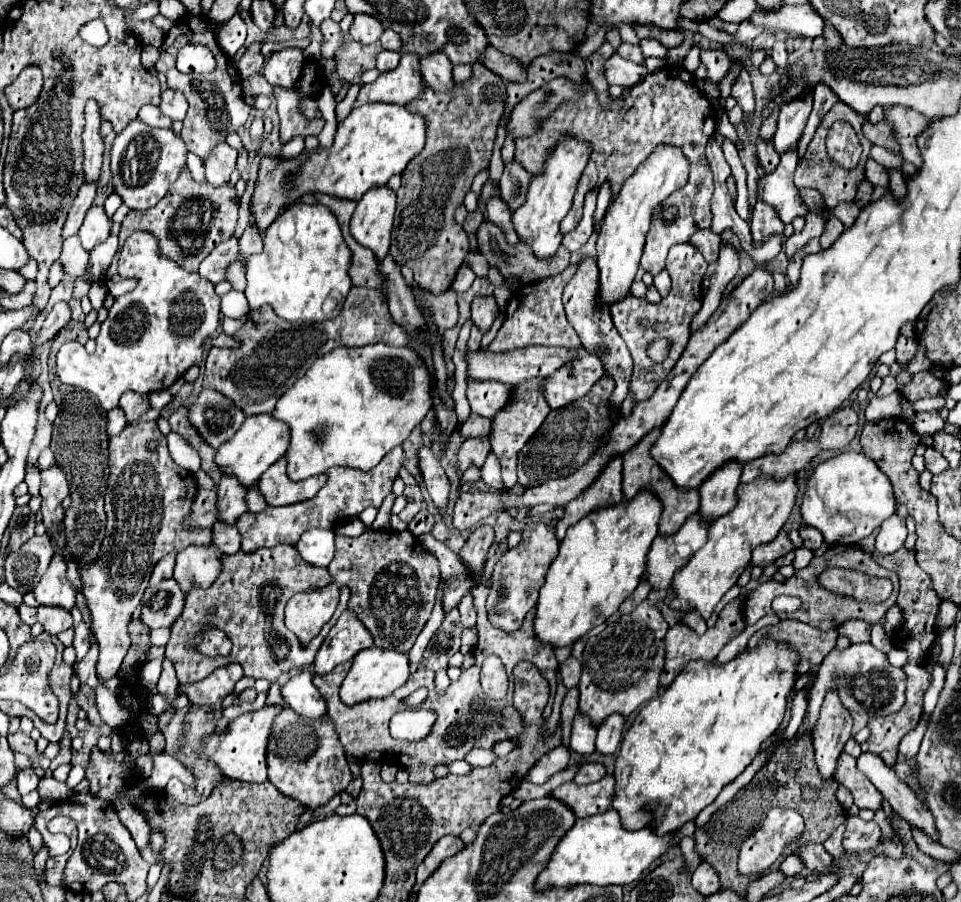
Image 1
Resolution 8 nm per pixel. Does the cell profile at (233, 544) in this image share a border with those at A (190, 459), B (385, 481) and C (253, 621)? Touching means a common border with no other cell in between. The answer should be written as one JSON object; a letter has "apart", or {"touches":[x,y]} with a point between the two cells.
{"A":"apart","B":{"touches":[240,535]},"C":{"touches":[230,554]}}

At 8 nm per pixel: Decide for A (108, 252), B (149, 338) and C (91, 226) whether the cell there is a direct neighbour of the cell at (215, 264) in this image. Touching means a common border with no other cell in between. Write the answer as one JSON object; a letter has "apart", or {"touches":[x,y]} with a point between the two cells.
{"A":"apart","B":{"touches":[206,278]},"C":"apart"}

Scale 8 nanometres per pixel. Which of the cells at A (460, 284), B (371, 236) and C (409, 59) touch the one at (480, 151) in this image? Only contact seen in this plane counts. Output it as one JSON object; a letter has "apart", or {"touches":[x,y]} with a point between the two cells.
{"A":{"touches":[455,275]},"B":{"touches":[392,222]},"C":{"touches":[418,97]}}

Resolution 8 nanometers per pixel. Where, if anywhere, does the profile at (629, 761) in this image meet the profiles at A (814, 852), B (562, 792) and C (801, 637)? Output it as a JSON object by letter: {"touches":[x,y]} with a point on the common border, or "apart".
{"A":"apart","B":{"touches":[614,790]},"C":{"touches":[789,644]}}

